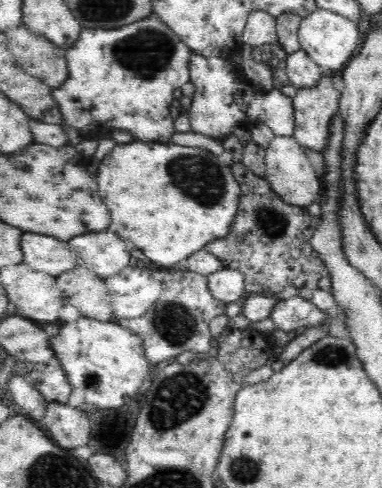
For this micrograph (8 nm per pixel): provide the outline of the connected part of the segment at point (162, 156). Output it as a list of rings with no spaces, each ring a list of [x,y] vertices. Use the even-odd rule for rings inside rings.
[[[133,140],[131,143],[118,143],[112,150],[104,156],[104,160],[98,166],[96,174],[96,183],[98,183],[98,193],[106,209],[110,211],[110,224],[106,230],[114,231],[119,238],[122,238],[130,247],[139,249],[151,261],[156,262],[158,266],[169,269],[174,264],[188,258],[194,252],[203,250],[208,242],[214,242],[215,239],[223,238],[227,234],[228,227],[234,219],[236,207],[238,206],[239,185],[234,175],[231,174],[229,161],[212,154],[209,149],[194,148],[190,146],[180,146],[178,144],[168,143],[147,143],[144,141]]]

